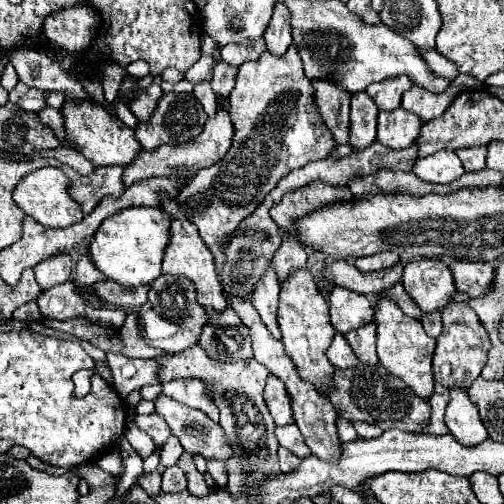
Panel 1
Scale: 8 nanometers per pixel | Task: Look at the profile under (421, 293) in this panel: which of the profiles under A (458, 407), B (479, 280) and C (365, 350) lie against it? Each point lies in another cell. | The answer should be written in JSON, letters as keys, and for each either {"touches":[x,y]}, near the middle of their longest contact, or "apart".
{"A":"apart","B":{"touches":[452,276]},"C":"apart"}

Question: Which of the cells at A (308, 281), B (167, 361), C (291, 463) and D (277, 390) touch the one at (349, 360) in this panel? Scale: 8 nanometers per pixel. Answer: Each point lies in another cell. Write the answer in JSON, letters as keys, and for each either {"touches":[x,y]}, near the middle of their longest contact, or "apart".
{"A":{"touches":[327,349]},"B":"apart","C":"apart","D":"apart"}

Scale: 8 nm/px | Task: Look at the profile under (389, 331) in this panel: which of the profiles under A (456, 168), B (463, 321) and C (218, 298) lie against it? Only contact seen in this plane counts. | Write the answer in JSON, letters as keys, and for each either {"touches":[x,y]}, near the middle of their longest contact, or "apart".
{"A":"apart","B":{"touches":[431,362]},"C":"apart"}

